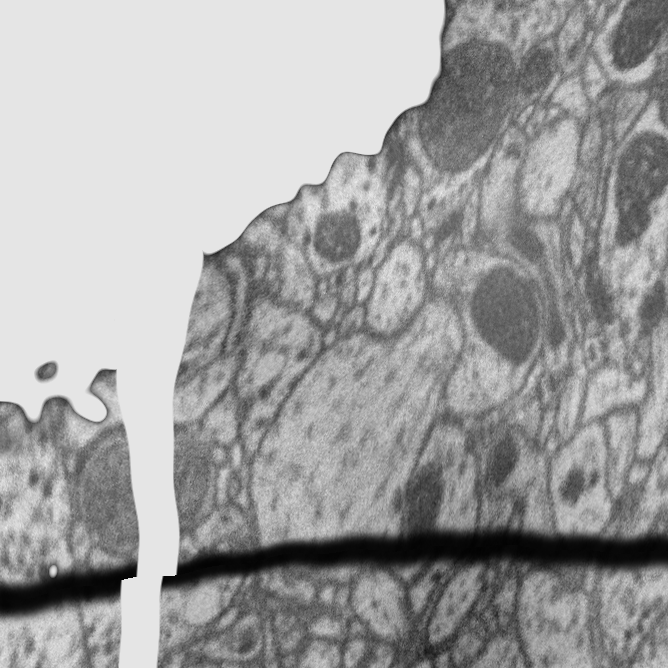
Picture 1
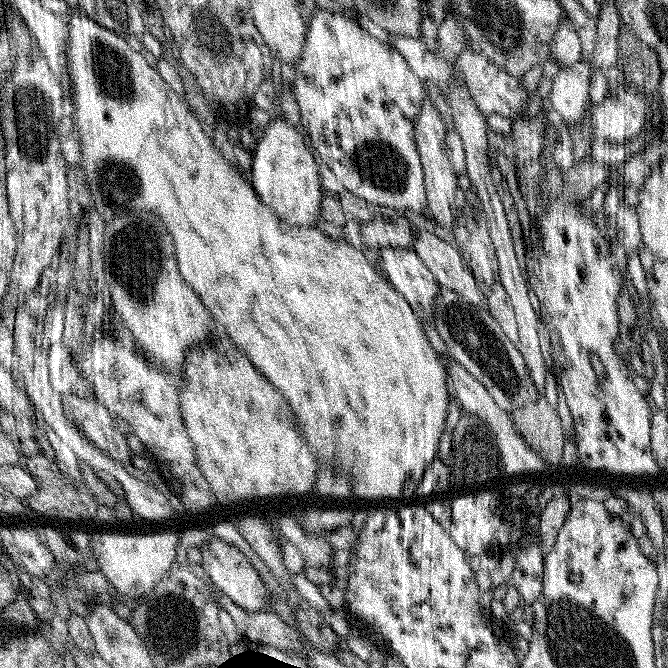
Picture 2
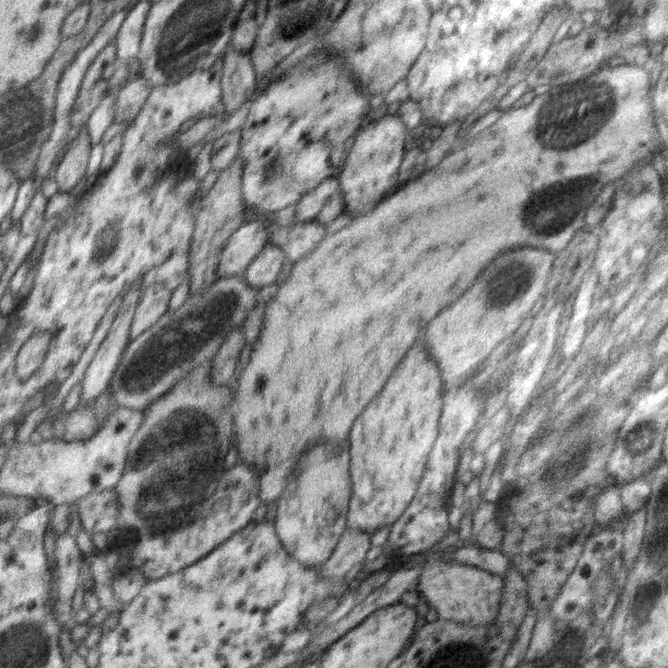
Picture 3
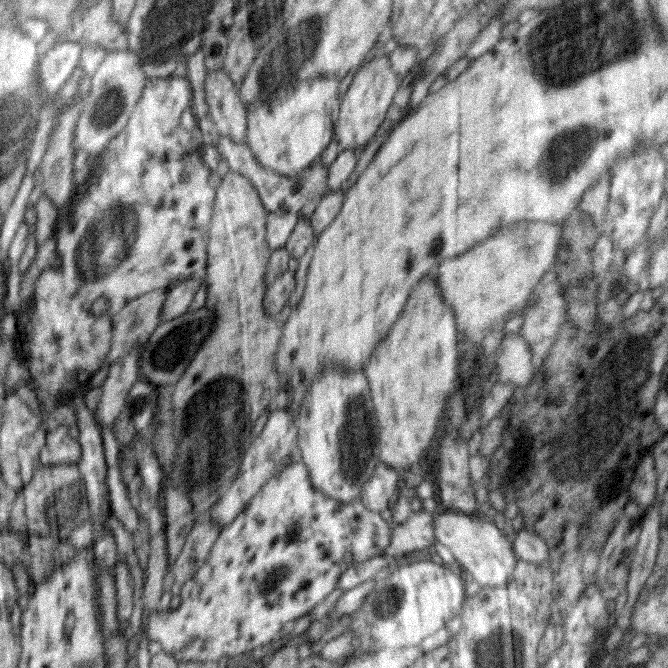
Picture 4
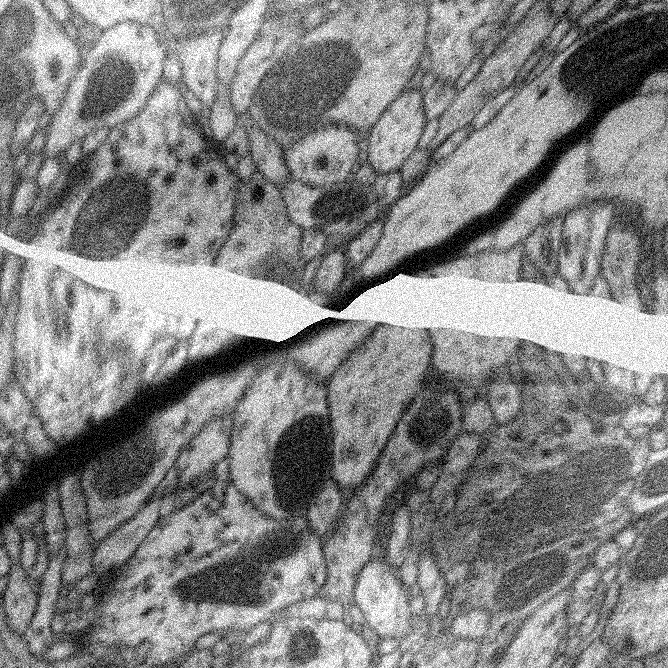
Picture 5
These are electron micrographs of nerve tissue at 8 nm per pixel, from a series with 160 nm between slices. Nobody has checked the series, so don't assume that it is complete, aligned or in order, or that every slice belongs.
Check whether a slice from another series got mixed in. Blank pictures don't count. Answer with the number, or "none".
none

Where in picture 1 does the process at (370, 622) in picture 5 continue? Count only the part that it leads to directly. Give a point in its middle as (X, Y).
(554, 628)

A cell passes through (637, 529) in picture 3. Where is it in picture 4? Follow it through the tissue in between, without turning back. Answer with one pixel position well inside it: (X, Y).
(646, 553)

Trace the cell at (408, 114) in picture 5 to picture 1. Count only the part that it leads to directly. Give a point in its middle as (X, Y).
(401, 285)

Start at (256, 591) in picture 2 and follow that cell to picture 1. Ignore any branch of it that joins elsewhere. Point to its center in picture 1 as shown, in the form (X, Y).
(461, 592)

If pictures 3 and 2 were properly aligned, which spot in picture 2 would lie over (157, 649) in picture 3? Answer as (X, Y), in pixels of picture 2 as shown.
(453, 626)

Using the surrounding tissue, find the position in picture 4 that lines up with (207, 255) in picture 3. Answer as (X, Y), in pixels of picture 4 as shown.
(237, 245)

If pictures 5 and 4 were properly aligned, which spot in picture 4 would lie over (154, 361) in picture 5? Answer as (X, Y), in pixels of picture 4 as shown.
(163, 293)

